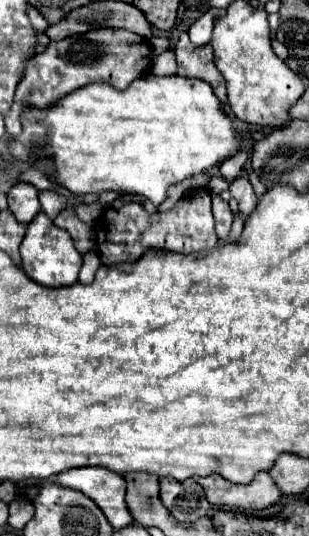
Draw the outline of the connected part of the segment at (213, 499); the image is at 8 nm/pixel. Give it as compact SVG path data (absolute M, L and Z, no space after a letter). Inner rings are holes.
M267 473L257 475L257 479L249 485L235 485L219 479L219 475L203 477L197 481L201 483L201 487L205 487L207 501L217 507L229 505L245 511L263 511L267 507L273 507L281 499L281 491Z

